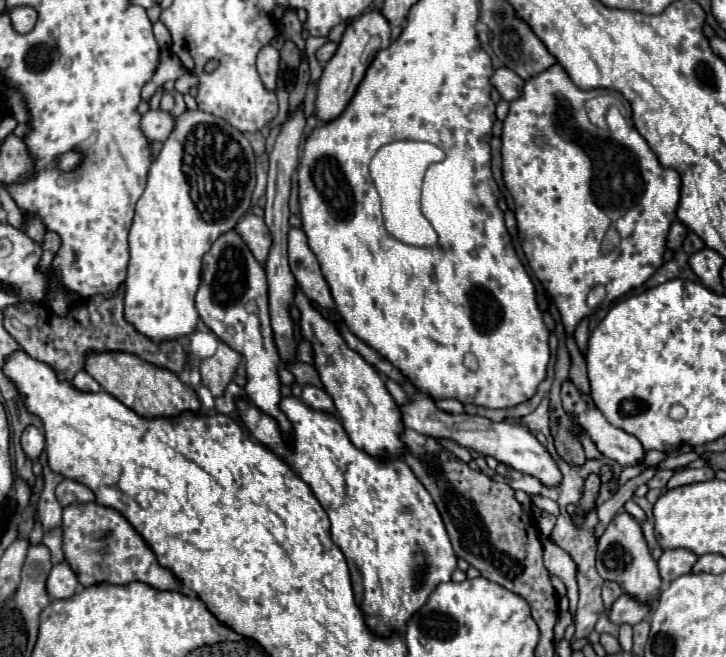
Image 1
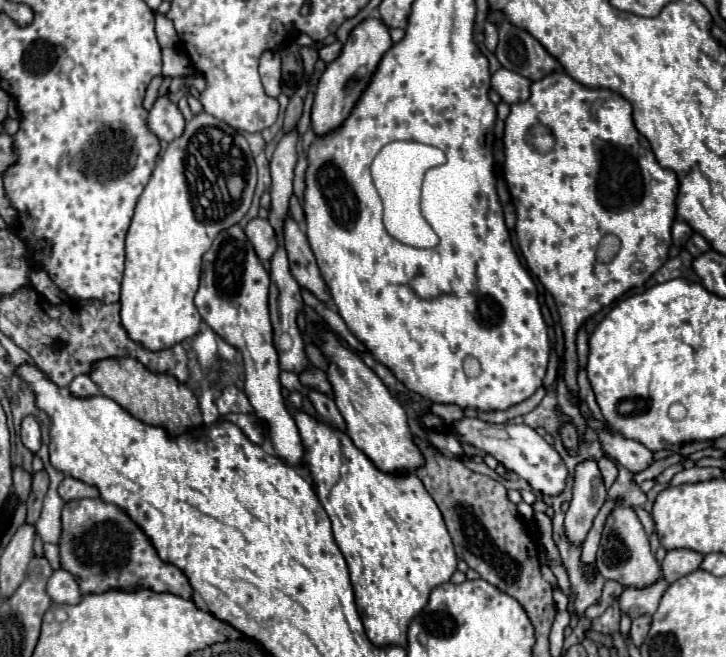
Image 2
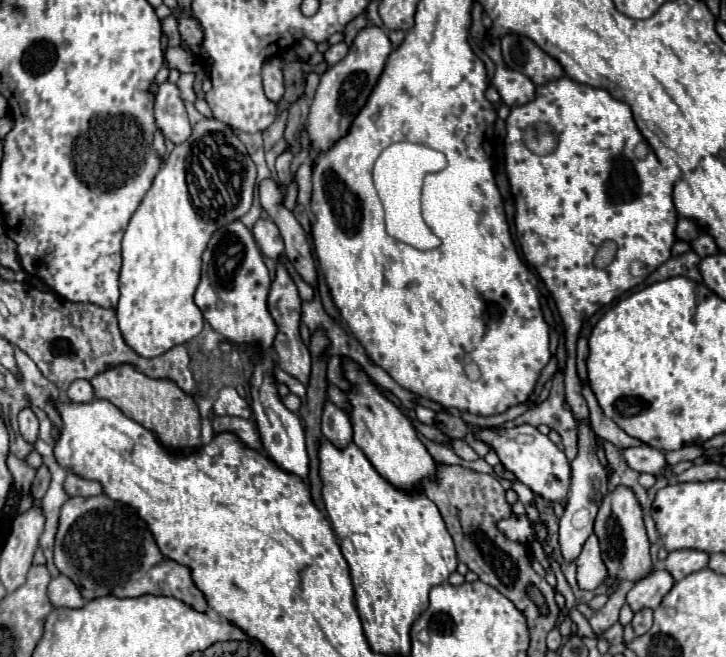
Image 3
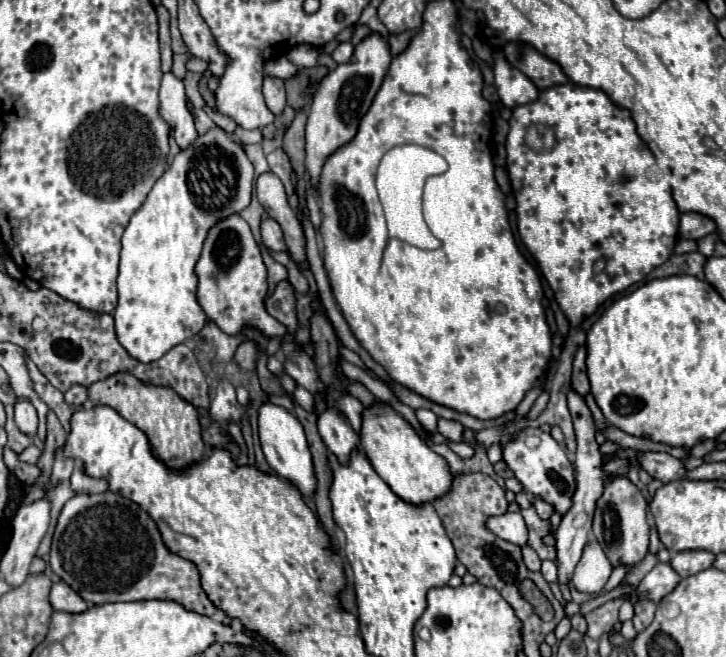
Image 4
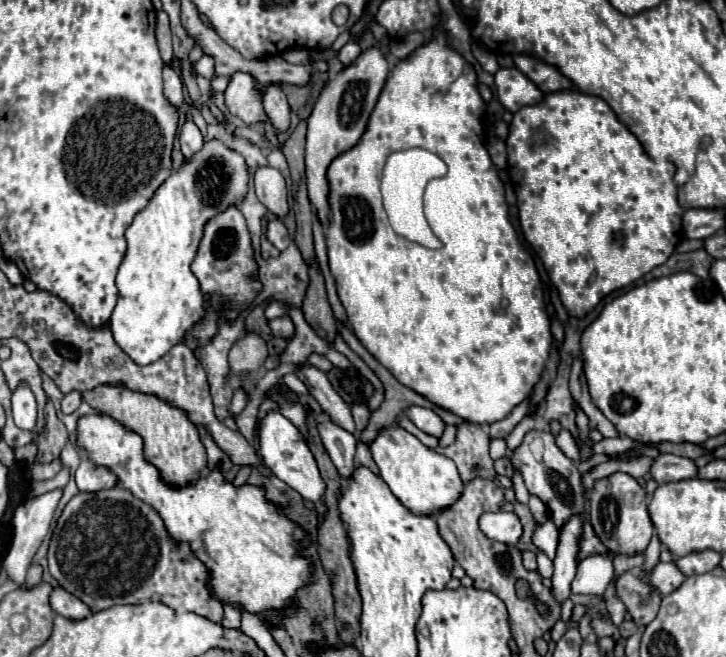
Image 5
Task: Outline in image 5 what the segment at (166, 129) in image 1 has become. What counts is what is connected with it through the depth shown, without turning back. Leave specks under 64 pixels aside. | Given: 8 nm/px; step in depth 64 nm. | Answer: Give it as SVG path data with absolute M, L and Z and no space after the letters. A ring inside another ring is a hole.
M164 64L164 94L168 96L170 104L174 104L176 108L182 106L184 86L182 86L180 76L170 68L170 64ZM186 122L184 124L184 130L180 134L180 144L182 144L182 152L186 158L194 156L196 152L202 150L202 144L204 144L204 138L198 130L198 126L194 122Z

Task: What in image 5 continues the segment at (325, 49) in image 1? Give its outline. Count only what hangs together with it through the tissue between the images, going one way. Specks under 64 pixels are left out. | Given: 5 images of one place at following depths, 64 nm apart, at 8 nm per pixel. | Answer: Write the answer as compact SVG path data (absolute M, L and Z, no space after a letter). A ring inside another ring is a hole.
M350 40L350 42L348 42L348 44L338 52L338 58L342 60L342 64L344 64L344 66L348 66L348 64L352 64L352 62L360 56L360 52L362 52L362 50L360 50L360 46L358 46L356 42L352 42L352 40Z

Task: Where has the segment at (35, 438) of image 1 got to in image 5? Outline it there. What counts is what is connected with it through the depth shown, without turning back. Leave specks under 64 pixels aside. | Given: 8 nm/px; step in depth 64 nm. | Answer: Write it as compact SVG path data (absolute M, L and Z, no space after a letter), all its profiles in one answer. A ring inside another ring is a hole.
M20 382L12 392L14 422L22 430L34 430L36 426L36 400L26 382Z

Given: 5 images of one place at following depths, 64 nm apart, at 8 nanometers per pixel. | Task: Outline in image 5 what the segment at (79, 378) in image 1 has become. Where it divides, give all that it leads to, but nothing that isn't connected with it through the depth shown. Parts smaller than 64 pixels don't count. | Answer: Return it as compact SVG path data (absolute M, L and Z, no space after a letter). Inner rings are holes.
M70 392L70 394L66 394L64 400L62 400L62 412L64 412L64 414L72 414L72 412L80 406L80 402L82 402L80 392Z

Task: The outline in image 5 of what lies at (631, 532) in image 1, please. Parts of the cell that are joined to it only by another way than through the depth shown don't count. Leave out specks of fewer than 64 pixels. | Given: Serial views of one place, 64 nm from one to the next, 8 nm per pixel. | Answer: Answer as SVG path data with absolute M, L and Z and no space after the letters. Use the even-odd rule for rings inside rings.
M614 472L606 478L594 480L590 490L590 522L600 536L602 544L612 552L642 552L646 550L650 538L652 538L652 520L648 516L648 502L646 502L646 490L624 472Z

